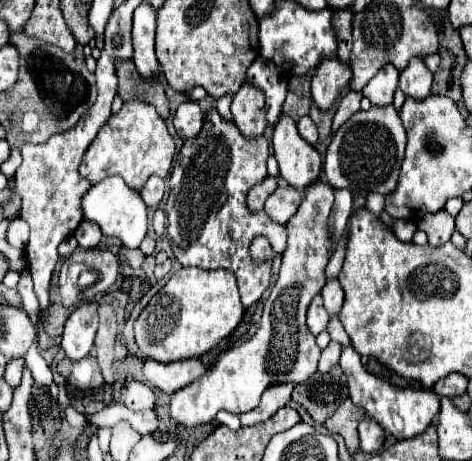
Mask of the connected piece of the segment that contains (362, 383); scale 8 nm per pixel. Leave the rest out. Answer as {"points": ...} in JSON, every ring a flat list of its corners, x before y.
{"points":[[354,347,342,349,340,357,340,367,348,377,348,389,350,389,350,399,354,405,362,407,368,417,372,417,382,429,386,429,390,435,396,439,410,439,420,435,434,419,438,417,440,411,440,397,434,391,428,389,400,389,390,385,386,379,372,375,360,361,360,355,354,351]]}

